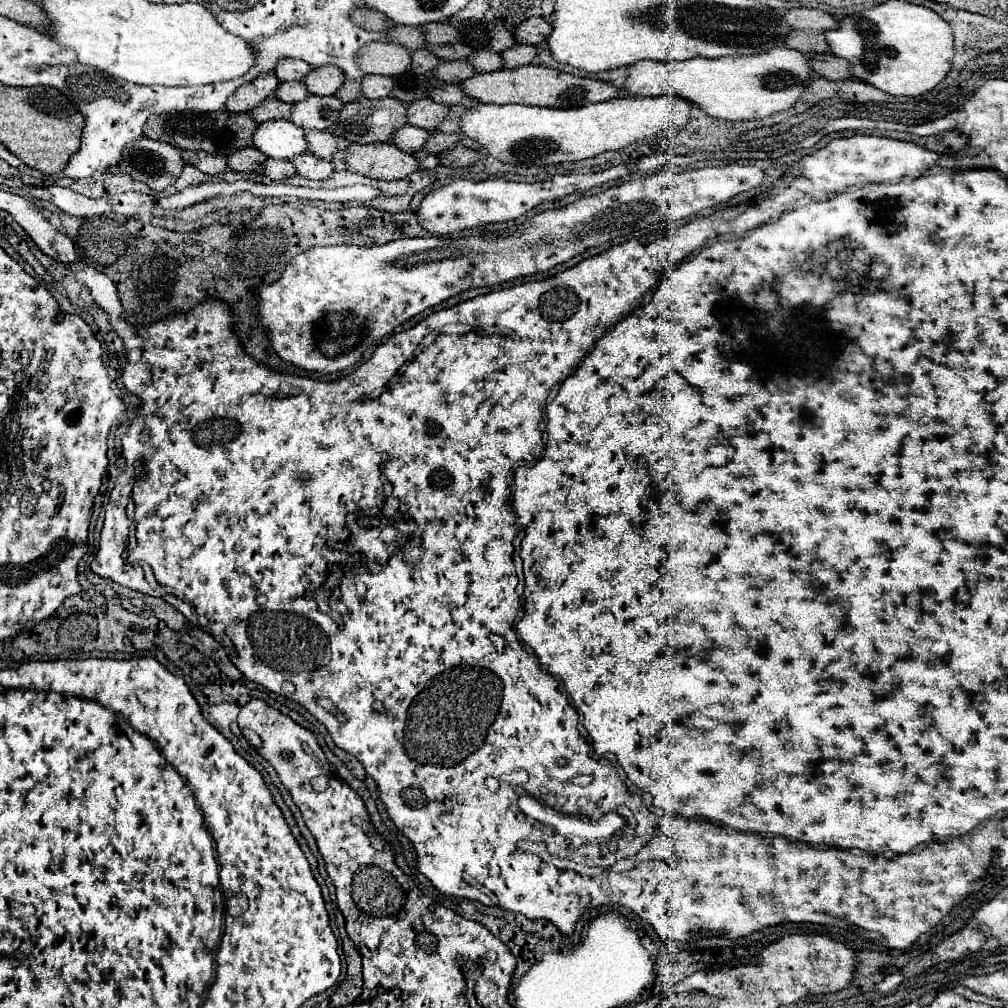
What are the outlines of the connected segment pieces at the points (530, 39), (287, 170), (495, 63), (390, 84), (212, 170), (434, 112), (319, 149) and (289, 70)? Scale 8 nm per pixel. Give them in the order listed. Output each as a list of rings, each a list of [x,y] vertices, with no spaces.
[[[528,18],[516,26],[516,40],[522,44],[540,46],[548,40],[552,32],[552,24],[546,18]]]
[[[268,158],[266,160],[266,166],[262,166],[264,168],[264,174],[270,178],[270,180],[286,180],[286,178],[290,178],[290,176],[294,176],[296,174],[296,168],[294,168],[294,164],[292,162],[286,162],[286,160],[274,160],[274,158]]]
[[[486,50],[472,54],[468,58],[468,62],[474,64],[474,68],[478,68],[478,72],[496,72],[496,70],[500,70],[504,66],[504,60],[502,60],[500,54],[486,52]]]
[[[368,74],[362,78],[362,92],[366,98],[386,98],[394,88],[394,78]]]
[[[196,152],[196,156],[192,158],[192,166],[196,166],[198,170],[216,176],[216,174],[224,174],[228,170],[228,162],[226,156],[212,156],[206,152]]]
[[[430,98],[414,100],[408,104],[408,124],[424,128],[424,130],[436,130],[436,126],[446,120],[448,112],[450,112],[450,106],[442,106],[442,120],[440,120],[438,102],[434,102]]]
[[[310,130],[306,132],[306,140],[310,144],[308,152],[312,152],[318,158],[332,160],[334,154],[340,150],[336,136],[330,130]]]
[[[282,58],[276,64],[276,78],[280,82],[292,82],[292,80],[304,80],[304,76],[310,72],[310,64],[306,64],[304,60],[294,60],[294,58]]]

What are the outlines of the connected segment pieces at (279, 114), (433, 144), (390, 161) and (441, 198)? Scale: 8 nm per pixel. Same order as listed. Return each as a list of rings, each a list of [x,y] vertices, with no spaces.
[[[274,96],[274,100],[266,100],[266,104],[262,104],[262,108],[256,108],[254,112],[250,112],[254,116],[254,120],[258,124],[266,122],[266,120],[280,120],[280,118],[290,118],[290,110],[292,104],[282,102]]]
[[[434,132],[430,136],[430,142],[426,142],[426,152],[428,154],[440,154],[444,150],[454,148],[462,138],[458,134],[444,134],[444,132]]]
[[[350,144],[346,154],[346,166],[352,172],[378,180],[402,180],[414,174],[420,160],[396,148],[394,144]]]
[[[620,164],[596,174],[556,174],[548,180],[538,184],[524,184],[524,182],[506,182],[506,180],[454,180],[448,186],[432,190],[418,208],[418,222],[424,230],[434,236],[450,236],[460,230],[484,226],[484,224],[500,224],[508,220],[516,220],[528,214],[534,206],[546,200],[556,200],[572,192],[584,192],[594,186],[602,186],[606,182],[624,178],[630,174],[628,164]]]

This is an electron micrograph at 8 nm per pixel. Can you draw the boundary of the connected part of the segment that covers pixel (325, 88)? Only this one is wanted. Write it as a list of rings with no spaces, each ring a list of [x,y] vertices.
[[[322,66],[310,72],[310,76],[306,76],[306,86],[310,88],[312,94],[318,96],[334,96],[336,90],[344,84],[346,76],[340,68],[336,66]]]

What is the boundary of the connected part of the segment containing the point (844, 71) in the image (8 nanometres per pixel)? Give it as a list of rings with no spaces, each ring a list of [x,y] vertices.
[[[820,54],[820,56],[810,56],[814,64],[814,72],[826,80],[846,80],[852,78],[850,62],[842,60],[834,54]]]

